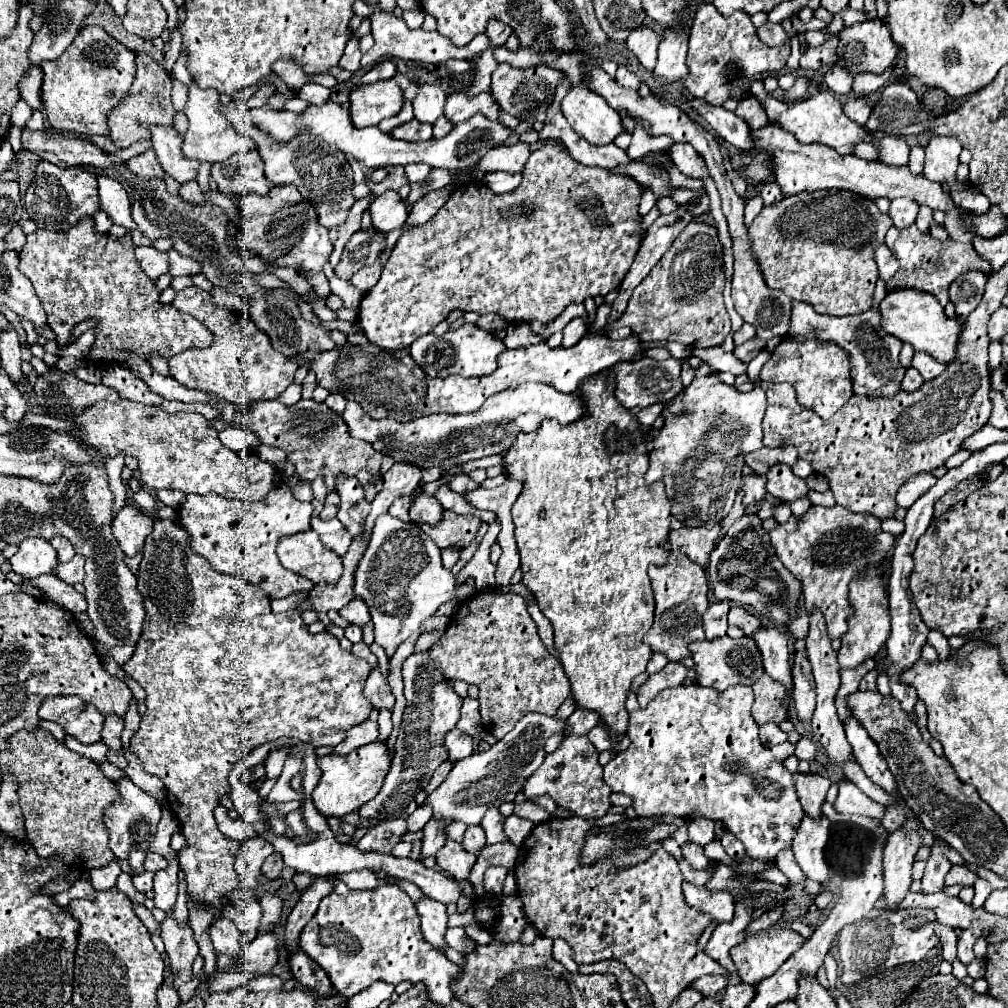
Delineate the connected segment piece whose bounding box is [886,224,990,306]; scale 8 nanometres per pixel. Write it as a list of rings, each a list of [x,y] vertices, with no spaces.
[[[914,224],[908,228],[890,228],[886,234],[886,246],[894,252],[894,256],[900,262],[898,272],[894,274],[894,278],[886,284],[888,292],[892,290],[920,290],[920,292],[928,292],[934,294],[942,306],[948,304],[948,286],[952,280],[956,280],[960,274],[970,272],[970,270],[980,270],[980,272],[990,272],[990,264],[986,260],[982,260],[976,250],[972,248],[972,244],[960,244],[954,240],[934,240],[930,234],[922,234]]]

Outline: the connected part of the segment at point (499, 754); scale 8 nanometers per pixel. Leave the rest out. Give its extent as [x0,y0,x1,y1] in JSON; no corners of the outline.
[422,712,566,824]

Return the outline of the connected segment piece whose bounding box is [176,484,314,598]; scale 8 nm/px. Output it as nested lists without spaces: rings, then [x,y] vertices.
[[[278,484],[260,502],[227,499],[218,494],[188,494],[186,502],[178,508],[176,522],[188,532],[190,548],[204,556],[212,570],[222,574],[242,574],[246,582],[262,588],[268,598],[284,598],[292,592],[308,592],[314,586],[310,580],[278,564],[276,554],[282,536],[310,530],[310,516],[312,504],[296,500],[286,484]]]

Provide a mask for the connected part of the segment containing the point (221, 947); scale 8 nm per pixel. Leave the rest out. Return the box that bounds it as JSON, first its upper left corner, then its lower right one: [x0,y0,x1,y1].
[210,918,244,958]

